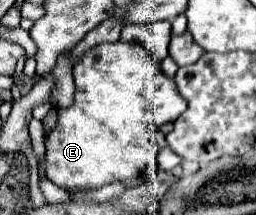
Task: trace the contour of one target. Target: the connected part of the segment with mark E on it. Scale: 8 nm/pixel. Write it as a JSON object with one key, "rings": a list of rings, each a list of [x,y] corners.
{"rings":[[[136,42],[90,48],[74,66],[74,84],[74,104],[58,108],[56,126],[46,142],[46,176],[52,174],[54,184],[70,192],[142,174],[161,150],[152,134],[161,132],[162,124],[174,122],[186,110],[174,80],[166,78],[144,46]]]}

